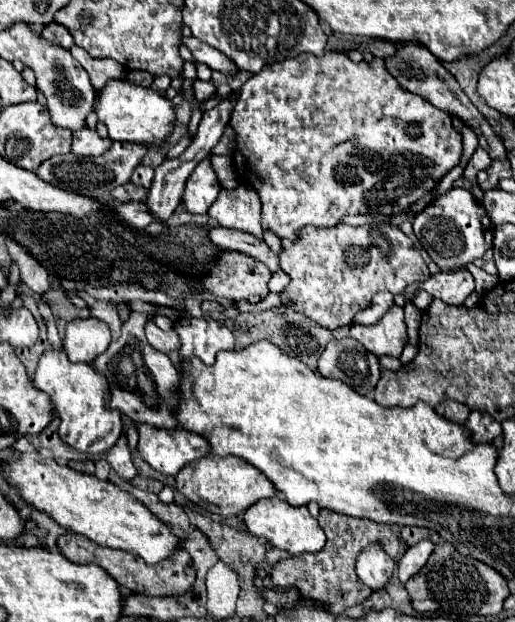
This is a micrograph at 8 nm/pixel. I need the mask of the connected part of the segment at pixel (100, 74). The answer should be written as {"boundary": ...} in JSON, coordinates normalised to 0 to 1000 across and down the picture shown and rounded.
{"boundary":[[[140,72],[136,85],[171,114],[171,121],[179,127],[179,137],[186,143],[194,143],[194,137],[206,127],[217,127],[217,124],[237,127],[245,121],[245,111],[229,98],[221,98],[221,95],[183,95],[159,76],[148,76],[148,72]]]}

